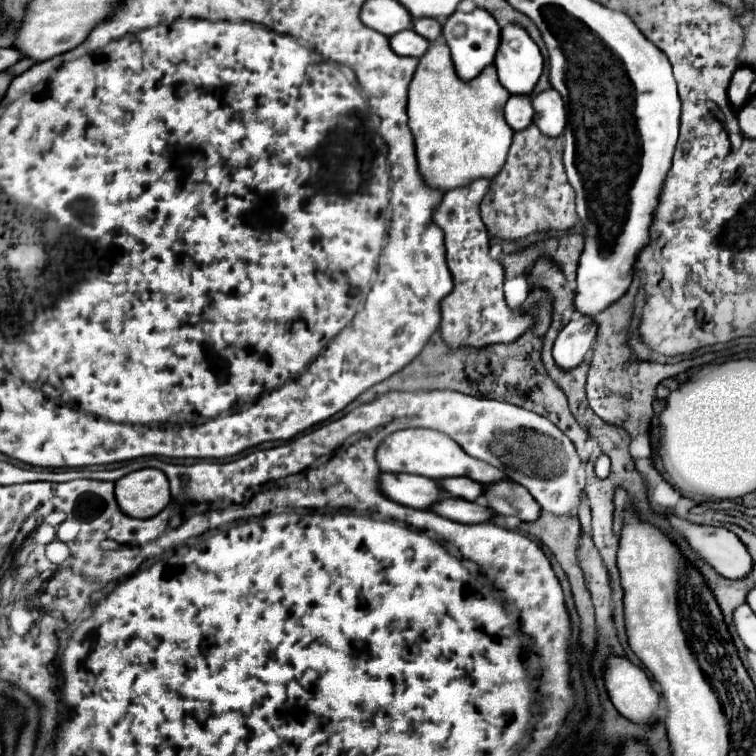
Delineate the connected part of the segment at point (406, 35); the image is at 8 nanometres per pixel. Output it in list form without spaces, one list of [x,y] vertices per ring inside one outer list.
[[[412,29],[398,31],[396,35],[390,35],[388,41],[392,51],[402,57],[422,57],[428,49],[428,41],[422,35],[416,35]]]

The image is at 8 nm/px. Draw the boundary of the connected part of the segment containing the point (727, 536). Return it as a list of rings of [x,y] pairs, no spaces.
[[[668,513],[666,519],[688,541],[688,545],[700,555],[700,559],[706,561],[708,565],[712,565],[714,571],[718,571],[718,575],[724,575],[726,579],[742,579],[742,577],[746,577],[752,571],[754,561],[752,561],[748,549],[728,529],[724,529],[724,527],[710,527],[710,525],[694,525],[694,523],[688,523],[688,521],[672,515],[672,513]]]

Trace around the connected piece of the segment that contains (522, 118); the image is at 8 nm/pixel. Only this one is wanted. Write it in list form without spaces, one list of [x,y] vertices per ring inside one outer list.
[[[510,97],[504,105],[504,119],[514,131],[522,131],[532,123],[534,109],[530,97]]]

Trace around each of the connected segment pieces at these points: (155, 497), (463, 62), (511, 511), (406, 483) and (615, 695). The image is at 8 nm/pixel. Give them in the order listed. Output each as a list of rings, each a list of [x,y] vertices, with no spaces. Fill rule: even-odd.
[[[140,469],[116,481],[114,495],[128,517],[154,517],[170,503],[168,479],[160,469]]]
[[[474,9],[470,13],[462,13],[462,11],[452,13],[444,25],[442,35],[450,47],[452,61],[454,61],[454,67],[456,67],[456,73],[460,79],[470,81],[470,79],[478,77],[482,69],[486,69],[488,65],[494,63],[494,55],[500,45],[500,25],[492,15],[488,15],[488,11]]]
[[[512,479],[484,485],[484,497],[492,511],[500,515],[516,515],[520,521],[536,521],[542,511],[530,491]]]
[[[380,473],[380,489],[388,499],[412,509],[428,509],[432,503],[444,497],[440,485],[434,479],[420,475],[388,475]]]
[[[608,655],[604,663],[604,685],[612,705],[634,723],[652,723],[660,695],[652,689],[646,673],[620,655]]]

